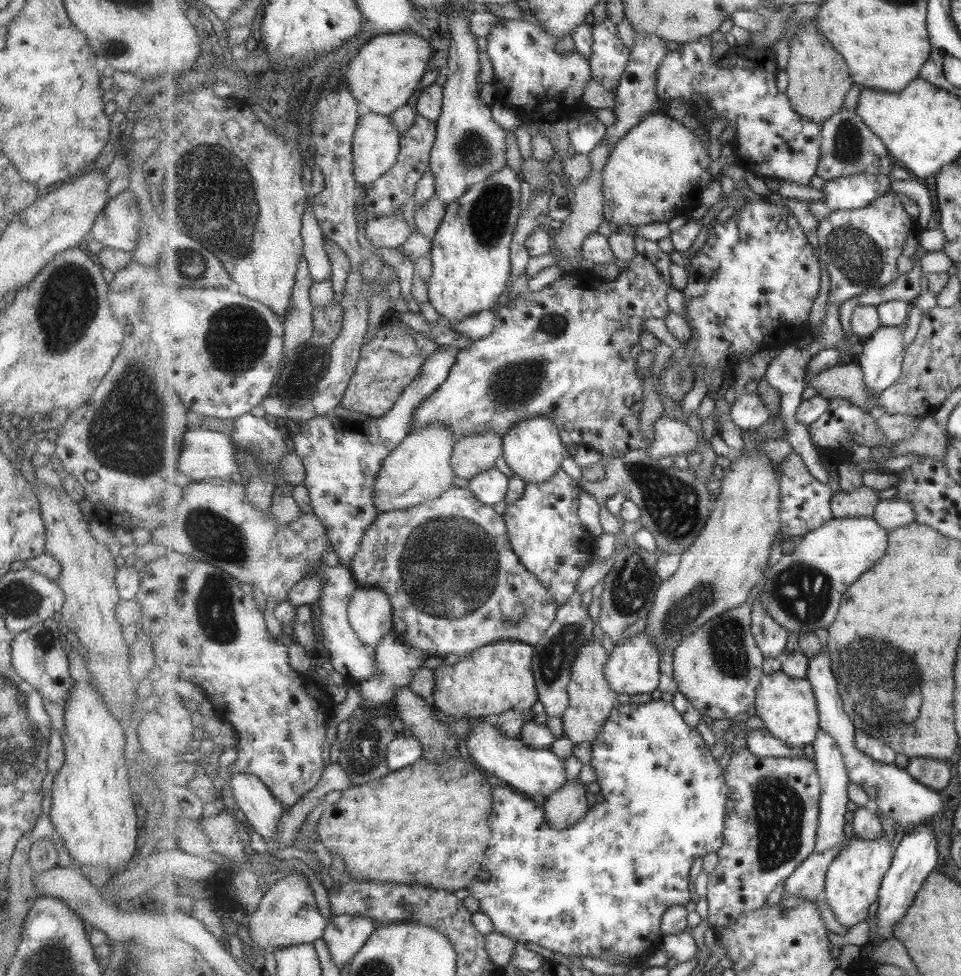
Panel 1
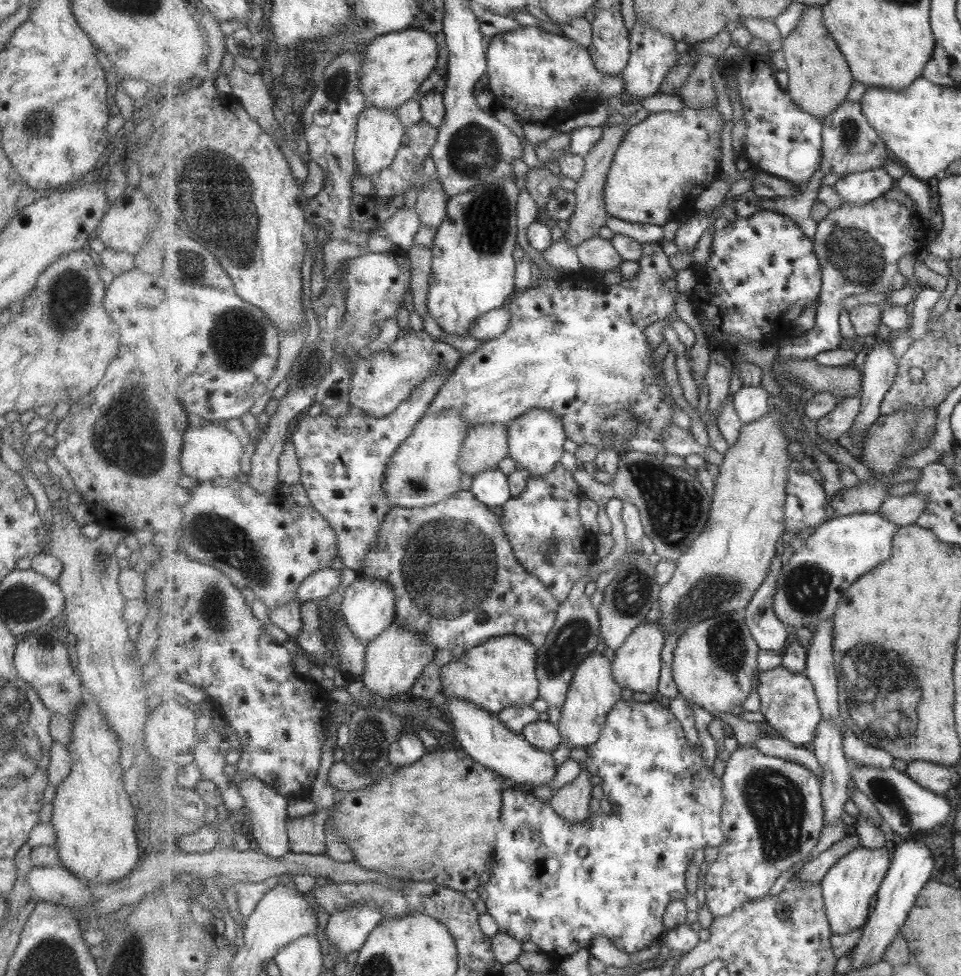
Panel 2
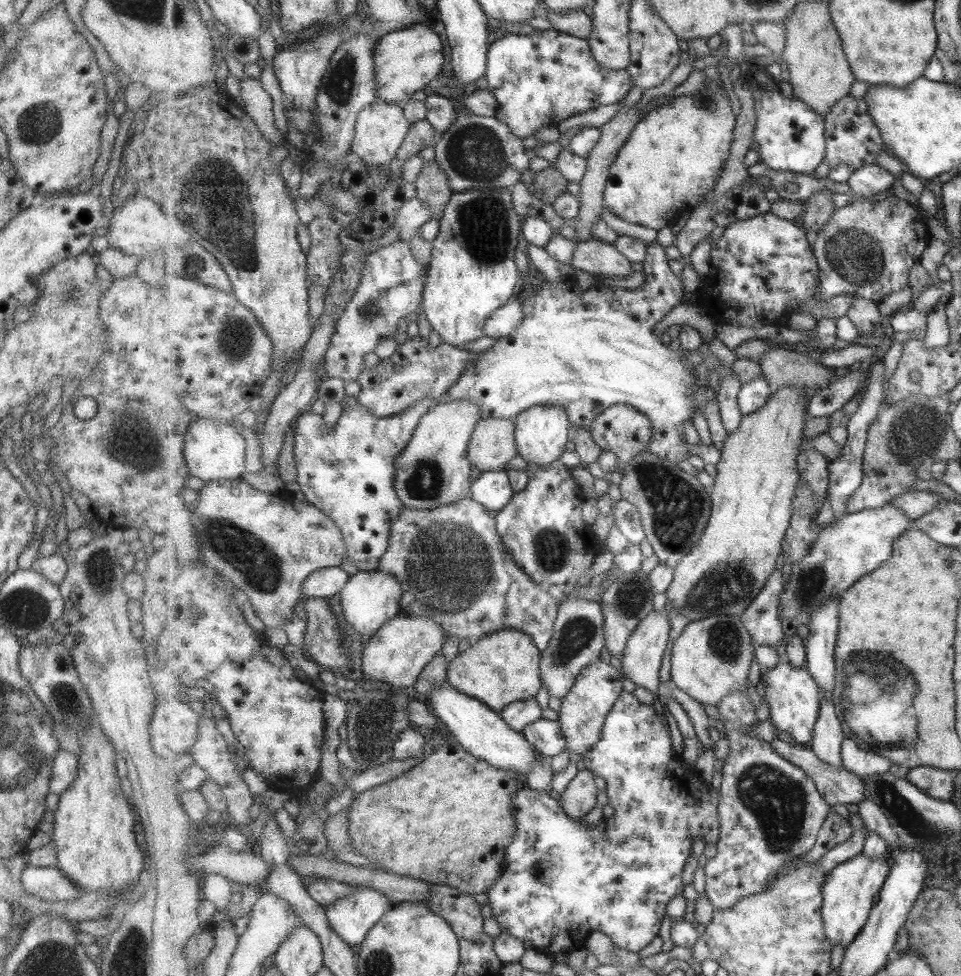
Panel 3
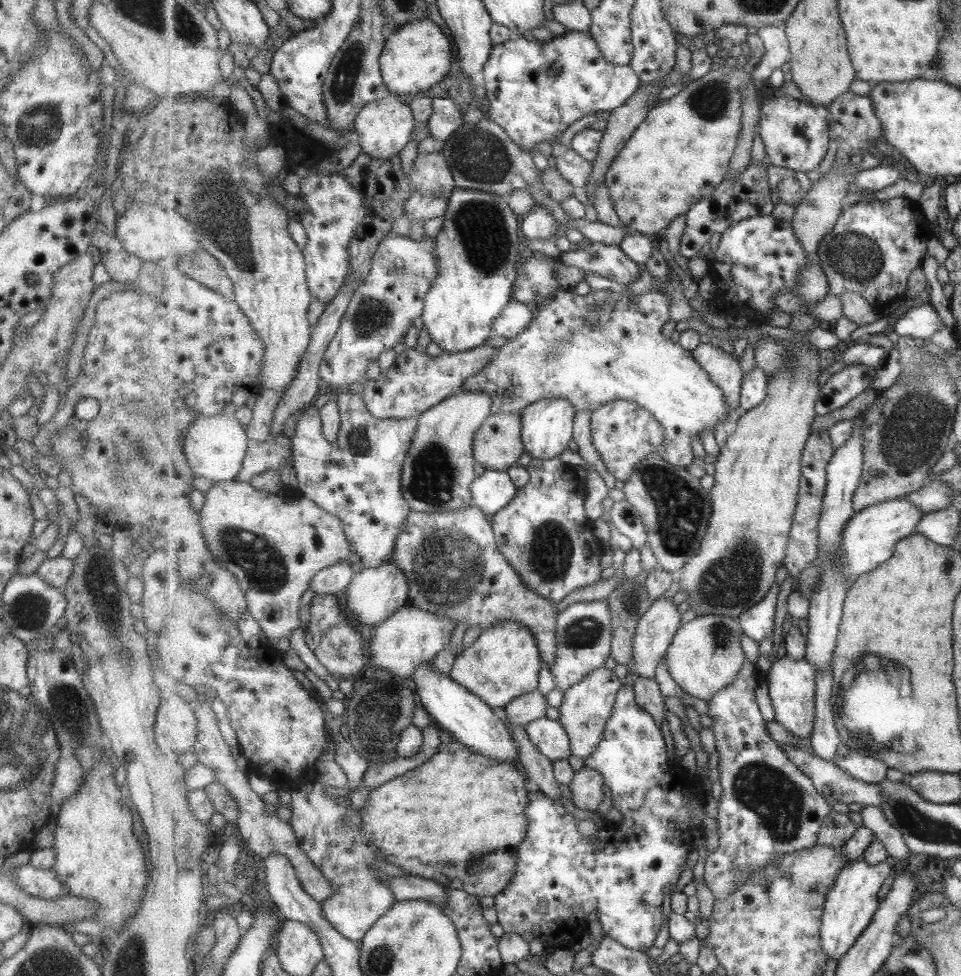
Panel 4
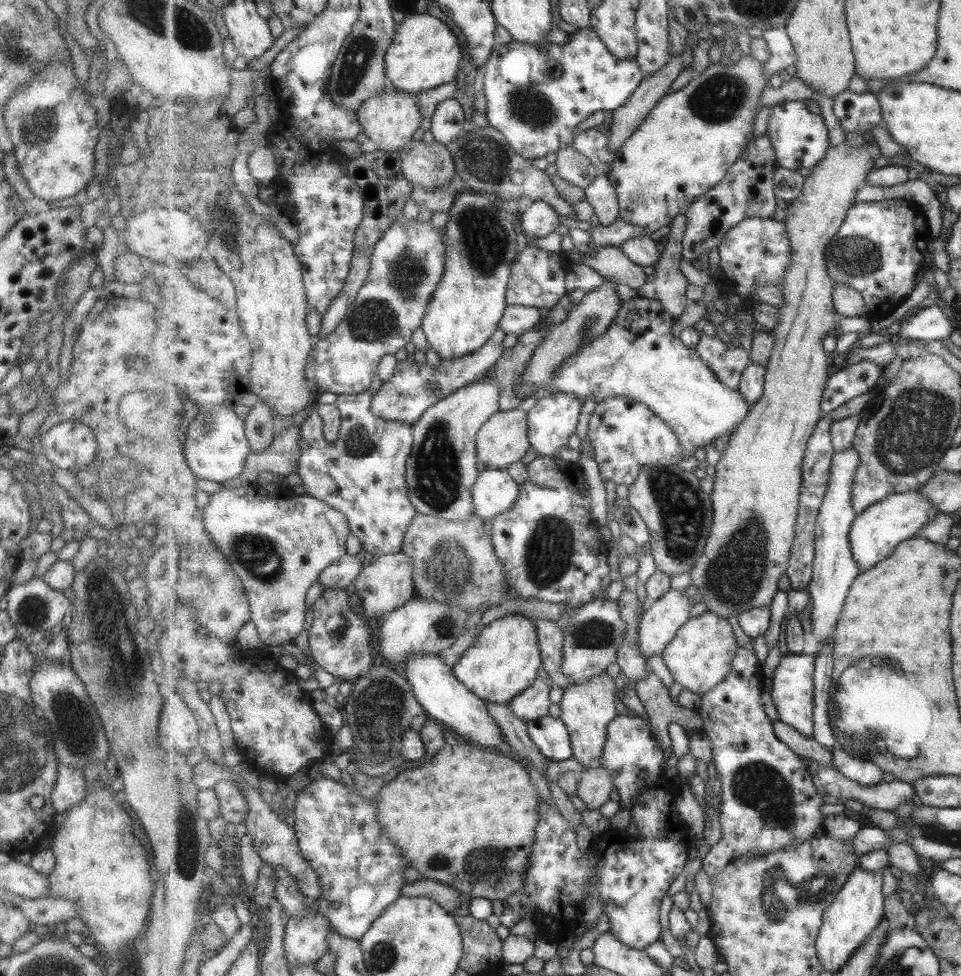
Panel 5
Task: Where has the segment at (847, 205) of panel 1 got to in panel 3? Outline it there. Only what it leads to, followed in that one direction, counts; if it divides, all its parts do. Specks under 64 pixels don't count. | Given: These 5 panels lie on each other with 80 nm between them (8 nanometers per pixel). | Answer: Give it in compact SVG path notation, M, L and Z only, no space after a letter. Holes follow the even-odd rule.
M877 164L853 171L847 181L850 187L850 199L867 198L867 196L875 196L879 192L885 192L885 190L893 188L895 180L897 180L896 175Z

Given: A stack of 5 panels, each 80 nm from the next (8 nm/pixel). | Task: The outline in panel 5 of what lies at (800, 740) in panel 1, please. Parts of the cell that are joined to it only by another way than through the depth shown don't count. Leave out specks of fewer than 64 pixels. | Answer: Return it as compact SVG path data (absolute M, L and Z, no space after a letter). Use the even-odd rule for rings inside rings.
M792 654L782 656L772 680L771 697L779 712L780 720L792 726L802 736L814 736L814 674L816 673L815 654Z

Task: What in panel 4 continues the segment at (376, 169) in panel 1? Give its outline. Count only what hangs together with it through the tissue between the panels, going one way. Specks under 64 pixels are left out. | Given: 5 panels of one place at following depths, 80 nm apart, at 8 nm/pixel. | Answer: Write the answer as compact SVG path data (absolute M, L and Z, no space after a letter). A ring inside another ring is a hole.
M393 95L365 106L355 122L355 133L360 139L364 154L387 161L399 155L399 152L411 140L413 131L417 126L416 118L413 116L410 105L408 97Z

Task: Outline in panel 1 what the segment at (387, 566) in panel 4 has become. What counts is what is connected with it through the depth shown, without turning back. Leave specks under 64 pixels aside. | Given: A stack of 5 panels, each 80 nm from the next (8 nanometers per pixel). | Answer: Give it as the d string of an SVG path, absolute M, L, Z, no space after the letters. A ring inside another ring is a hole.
M378 588L356 590L350 602L349 618L361 642L369 647L379 647L379 643L394 630L391 599Z

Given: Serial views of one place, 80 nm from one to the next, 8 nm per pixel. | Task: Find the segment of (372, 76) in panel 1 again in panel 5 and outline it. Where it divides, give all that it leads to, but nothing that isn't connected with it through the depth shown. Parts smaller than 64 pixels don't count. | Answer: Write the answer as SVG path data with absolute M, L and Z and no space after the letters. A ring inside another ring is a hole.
M425 12L409 16L397 28L393 44L385 58L389 85L409 94L418 94L455 81L463 48L459 38L439 18Z

